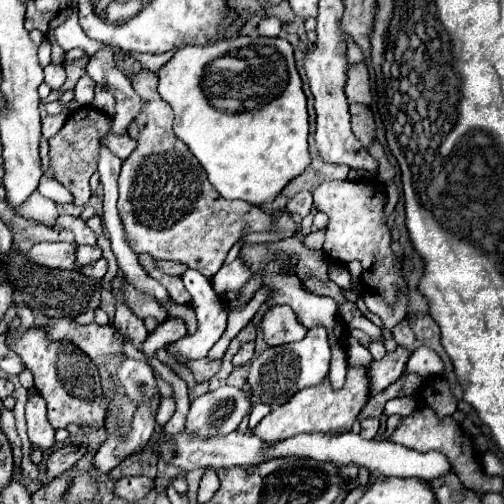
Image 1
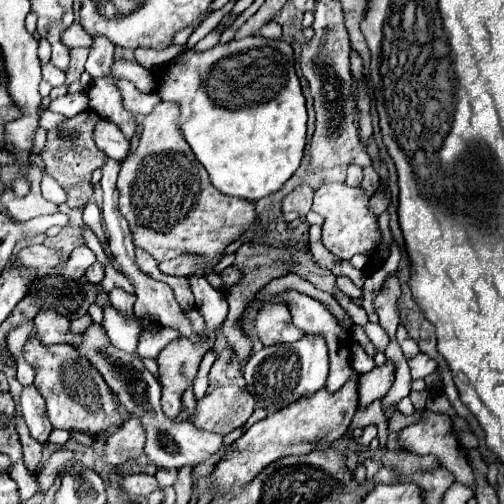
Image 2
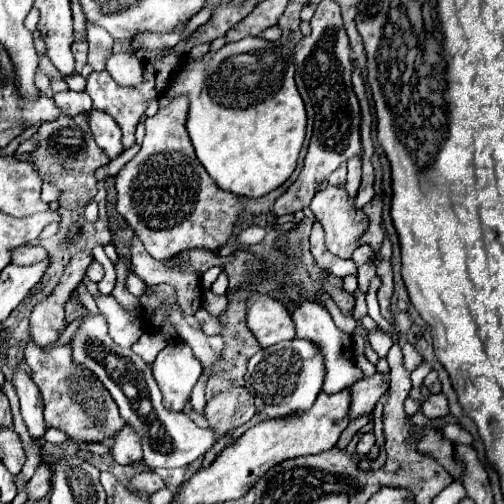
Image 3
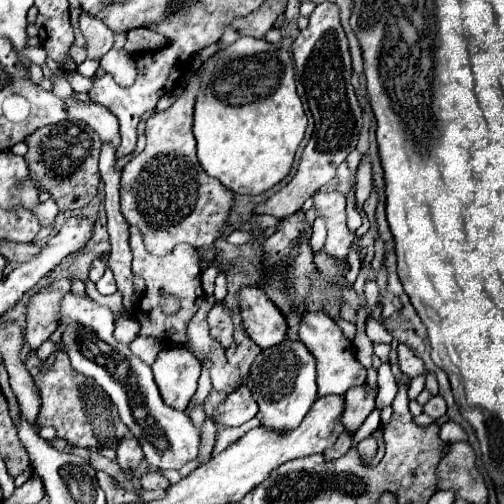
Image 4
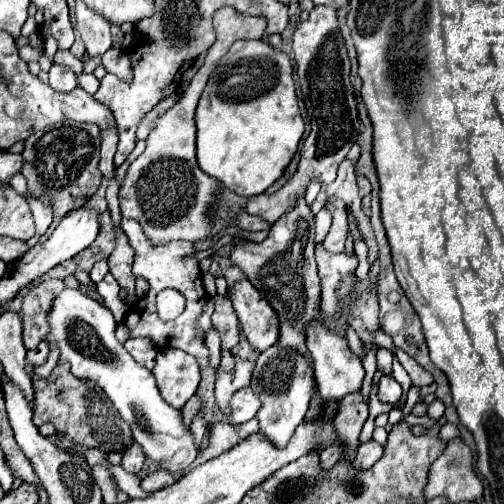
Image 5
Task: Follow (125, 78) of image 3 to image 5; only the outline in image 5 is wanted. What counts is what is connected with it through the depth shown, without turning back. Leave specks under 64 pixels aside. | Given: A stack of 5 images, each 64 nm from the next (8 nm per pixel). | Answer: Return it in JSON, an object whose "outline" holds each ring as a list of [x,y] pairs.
{"outline":[[[110,48],[104,56],[102,56],[102,64],[108,72],[120,76],[120,80],[130,80],[130,60],[126,56],[124,50],[116,50],[116,48]]]}

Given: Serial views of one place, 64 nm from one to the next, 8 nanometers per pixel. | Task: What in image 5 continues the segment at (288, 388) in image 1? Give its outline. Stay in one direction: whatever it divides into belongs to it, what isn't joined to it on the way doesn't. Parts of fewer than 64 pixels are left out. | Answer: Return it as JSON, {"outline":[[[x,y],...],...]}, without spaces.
{"outline":[[[270,346],[258,356],[250,386],[262,400],[262,408],[256,414],[260,422],[260,432],[276,448],[284,448],[288,440],[294,436],[298,424],[304,420],[304,412],[308,410],[308,404],[312,398],[314,374],[308,368],[308,362],[298,352],[292,352],[288,348]]]}

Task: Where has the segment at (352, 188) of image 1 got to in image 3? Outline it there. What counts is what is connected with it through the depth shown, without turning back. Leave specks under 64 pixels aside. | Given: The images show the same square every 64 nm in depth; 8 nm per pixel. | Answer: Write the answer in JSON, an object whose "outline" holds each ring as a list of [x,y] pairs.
{"outline":[[[322,188],[310,202],[310,210],[326,230],[326,248],[338,258],[350,258],[358,248],[358,238],[368,224],[366,216],[356,212],[344,188]]]}

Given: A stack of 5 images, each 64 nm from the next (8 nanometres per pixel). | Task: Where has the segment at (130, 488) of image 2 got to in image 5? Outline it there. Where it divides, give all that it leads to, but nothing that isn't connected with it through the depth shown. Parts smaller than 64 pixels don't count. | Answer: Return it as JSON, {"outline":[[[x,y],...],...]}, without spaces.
{"outline":[[[156,470],[156,472],[148,474],[146,478],[142,478],[142,490],[144,492],[156,492],[156,490],[170,486],[172,482],[176,482],[176,480],[168,470]]]}

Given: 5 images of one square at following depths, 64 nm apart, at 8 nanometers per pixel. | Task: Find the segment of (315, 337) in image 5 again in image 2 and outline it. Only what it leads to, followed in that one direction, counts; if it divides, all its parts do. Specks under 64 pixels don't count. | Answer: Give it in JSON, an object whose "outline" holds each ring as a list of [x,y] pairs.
{"outline":[[[296,290],[284,292],[282,298],[284,298],[284,302],[286,302],[288,308],[290,308],[294,326],[300,328],[304,334],[318,334],[318,336],[322,336],[322,338],[326,340],[326,344],[328,344],[330,374],[328,374],[328,380],[326,380],[326,390],[328,390],[328,392],[336,392],[336,390],[340,390],[350,378],[356,378],[358,372],[356,372],[356,370],[352,368],[352,364],[350,364],[352,336],[350,336],[348,330],[344,330],[344,328],[336,322],[336,318],[330,314],[330,310],[328,310],[322,302],[318,302],[318,300],[310,298],[310,296],[306,296],[306,294],[300,294],[300,292],[296,292]]]}

